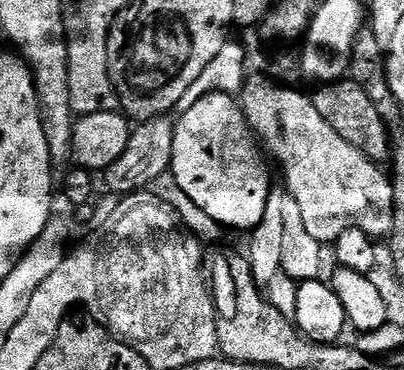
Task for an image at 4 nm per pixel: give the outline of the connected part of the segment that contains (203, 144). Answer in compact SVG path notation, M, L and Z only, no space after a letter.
M213 92L177 117L170 172L180 190L200 210L229 222L234 216L234 204L261 206L268 202L272 181L261 151L255 133L246 123L241 103L231 93Z

